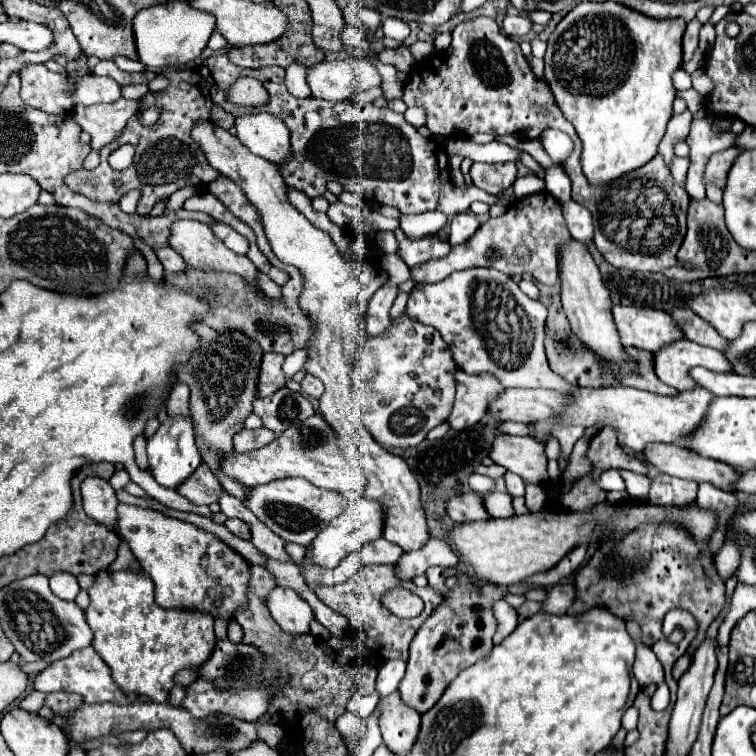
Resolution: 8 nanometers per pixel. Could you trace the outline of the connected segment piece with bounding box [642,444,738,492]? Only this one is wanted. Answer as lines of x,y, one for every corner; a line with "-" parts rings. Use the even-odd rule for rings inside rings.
648,444
642,456
646,464
654,466
658,472
696,482
710,482
728,492
732,490
732,482
738,478
738,472
734,468
730,474
728,464
702,458
680,444

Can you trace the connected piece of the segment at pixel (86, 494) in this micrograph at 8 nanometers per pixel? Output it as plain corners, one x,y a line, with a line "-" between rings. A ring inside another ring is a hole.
86,478
82,482
82,498
84,498
84,512
98,524
108,526
108,530
116,534
118,498
114,488
102,478

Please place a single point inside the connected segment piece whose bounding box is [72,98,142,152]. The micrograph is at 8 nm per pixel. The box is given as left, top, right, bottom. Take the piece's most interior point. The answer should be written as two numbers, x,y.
103,122

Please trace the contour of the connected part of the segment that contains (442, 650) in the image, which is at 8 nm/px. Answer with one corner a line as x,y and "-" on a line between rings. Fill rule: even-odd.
458,576
458,588
444,600
444,606
428,618
426,626
416,632
410,646
410,658
406,676
402,678
398,692
406,706
418,714
426,714
444,694
448,684
468,666
484,660
492,650
492,636
496,632
496,620
492,604
502,598
502,588
492,584
472,582
468,576

